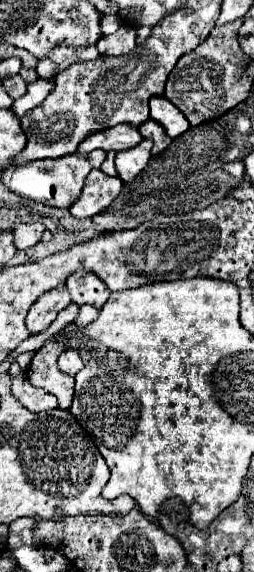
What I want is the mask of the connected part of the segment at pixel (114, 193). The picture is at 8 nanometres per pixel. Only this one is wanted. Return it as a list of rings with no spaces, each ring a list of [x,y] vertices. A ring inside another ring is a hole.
[[[94,169],[86,177],[82,197],[70,207],[70,213],[78,219],[102,213],[120,195],[120,191],[122,191],[122,181],[118,177],[110,177],[100,169]]]

